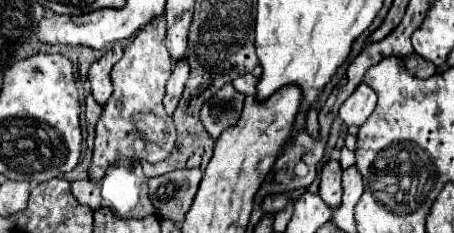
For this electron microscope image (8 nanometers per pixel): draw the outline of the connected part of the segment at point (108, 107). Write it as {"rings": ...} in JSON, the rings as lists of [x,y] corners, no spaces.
{"rings":[[[161,16],[159,22],[147,24],[135,36],[135,40],[125,48],[123,58],[111,70],[113,94],[111,94],[109,102],[105,104],[103,114],[97,122],[93,160],[91,160],[91,166],[89,166],[89,180],[91,182],[99,182],[105,176],[105,170],[109,166],[113,166],[113,162],[119,162],[121,158],[135,158],[139,162],[157,164],[171,154],[171,150],[175,146],[175,126],[173,126],[173,120],[167,116],[167,112],[163,108],[165,84],[167,84],[169,74],[171,74],[171,60],[169,60],[169,52],[165,48],[165,20]]]}

